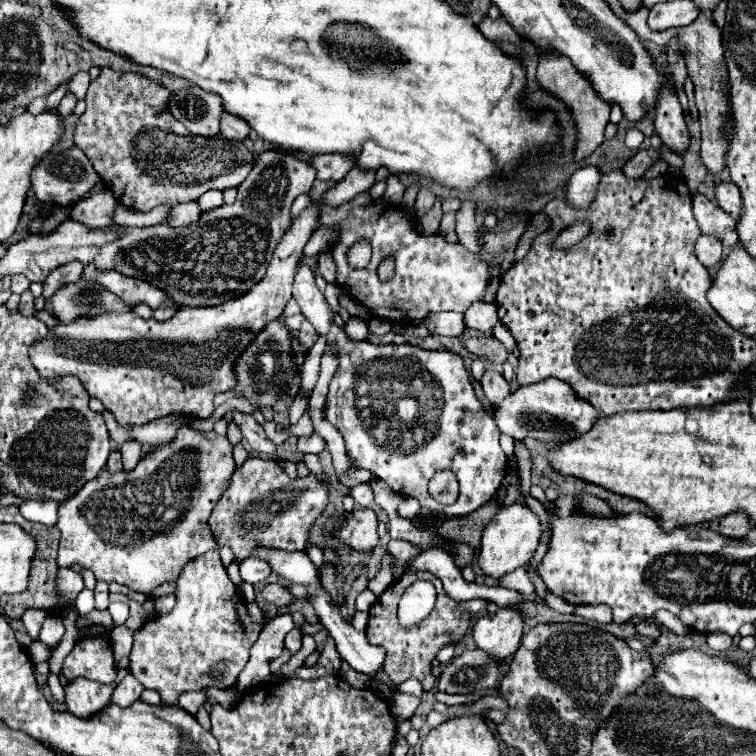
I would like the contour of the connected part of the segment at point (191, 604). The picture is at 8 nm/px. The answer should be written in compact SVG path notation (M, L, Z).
M216 550L206 552L204 556L196 556L196 560L190 560L178 582L176 582L176 606L166 616L154 616L148 618L136 632L134 632L134 644L130 654L130 672L136 676L136 680L150 690L156 690L162 698L162 706L178 706L178 696L182 692L202 690L202 688L232 688L236 684L238 674L246 666L250 658L250 648L258 640L258 634L262 632L264 624L270 620L264 616L262 622L252 622L244 600L240 600L240 592L236 592L236 586L226 574L226 568L220 560L220 554Z

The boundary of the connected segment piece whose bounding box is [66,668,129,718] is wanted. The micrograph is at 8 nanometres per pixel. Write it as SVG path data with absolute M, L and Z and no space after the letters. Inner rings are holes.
M119 669L116 680L111 684L100 684L86 678L78 678L66 686L66 706L74 716L88 718L100 712L104 704L110 704L110 694L129 673L129 669Z

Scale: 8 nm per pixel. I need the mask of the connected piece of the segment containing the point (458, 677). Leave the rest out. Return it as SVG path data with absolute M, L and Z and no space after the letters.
M464 650L442 670L438 678L438 690L446 694L470 694L478 690L490 690L498 686L502 664L492 662L492 658L476 650Z

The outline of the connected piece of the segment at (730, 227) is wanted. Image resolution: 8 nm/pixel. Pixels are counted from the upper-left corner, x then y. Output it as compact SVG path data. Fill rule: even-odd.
M700 192L692 194L692 206L702 234L718 238L724 246L734 246L738 242L736 220L732 220L732 216L728 216L720 206Z

